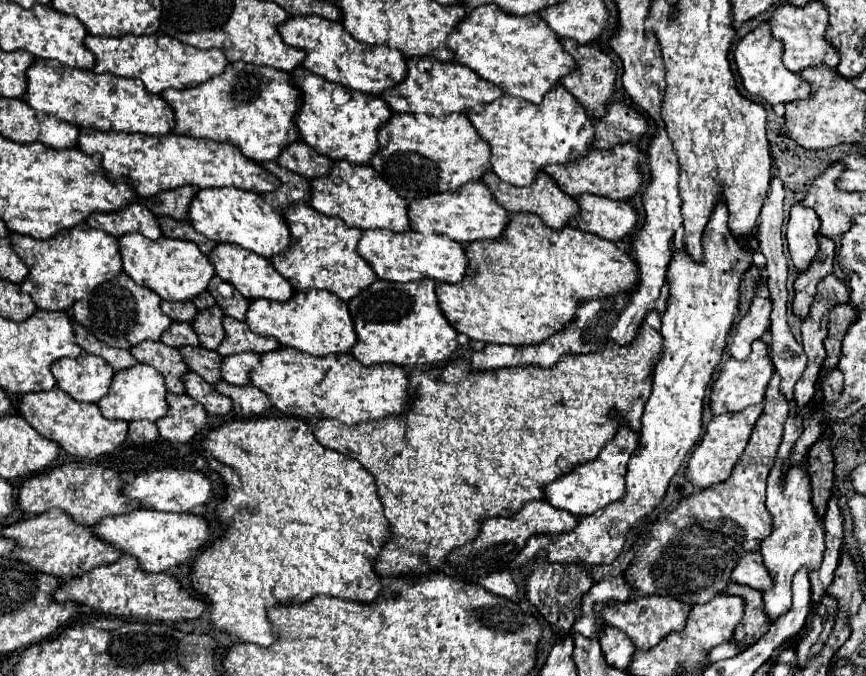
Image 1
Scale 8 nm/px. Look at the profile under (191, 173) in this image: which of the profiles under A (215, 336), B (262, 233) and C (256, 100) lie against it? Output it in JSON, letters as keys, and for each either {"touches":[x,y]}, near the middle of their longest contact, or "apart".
{"A":"apart","B":{"touches":[232,186]},"C":{"touches":[220,141]}}

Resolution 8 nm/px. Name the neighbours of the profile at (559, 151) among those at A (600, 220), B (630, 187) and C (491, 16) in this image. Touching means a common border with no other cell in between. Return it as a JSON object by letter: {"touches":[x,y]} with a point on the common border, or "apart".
{"A":"apart","B":{"touches":[567,163]},"C":{"touches":[529,100]}}

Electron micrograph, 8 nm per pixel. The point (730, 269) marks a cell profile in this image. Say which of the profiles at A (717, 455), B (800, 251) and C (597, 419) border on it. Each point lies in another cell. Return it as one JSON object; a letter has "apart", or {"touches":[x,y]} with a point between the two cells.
{"A":{"touches":[693,449]},"B":"apart","C":{"touches":[651,381]}}

